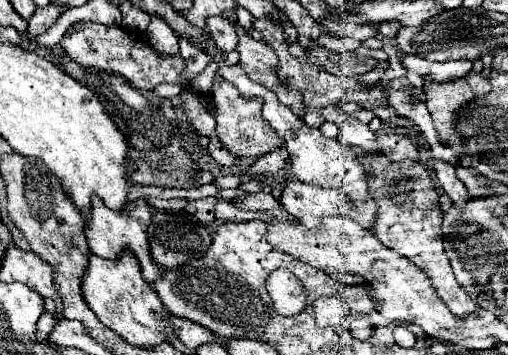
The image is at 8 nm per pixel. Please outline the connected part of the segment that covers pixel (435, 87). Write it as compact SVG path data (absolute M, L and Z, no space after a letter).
M468 72L466 76L450 82L436 82L430 76L424 78L424 100L446 148L462 150L462 138L454 134L454 114L462 108L462 100L486 96L488 92L490 82L480 72Z

